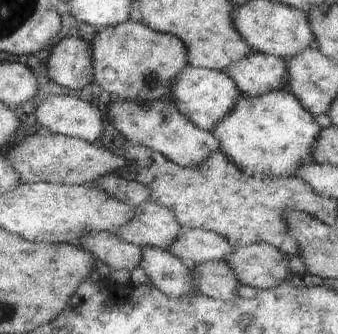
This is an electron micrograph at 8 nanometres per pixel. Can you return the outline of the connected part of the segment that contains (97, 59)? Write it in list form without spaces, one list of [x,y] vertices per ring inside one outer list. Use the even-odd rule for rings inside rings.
[[[137,19],[98,29],[89,42],[94,51],[94,82],[112,99],[153,102],[165,98],[178,74],[189,65],[186,44],[175,35],[156,31]]]

